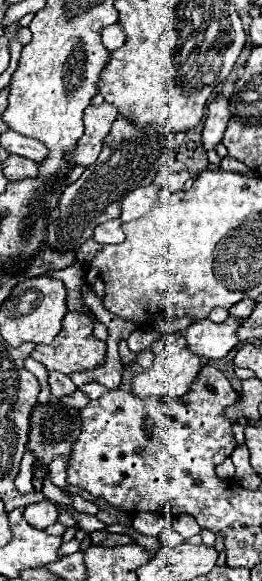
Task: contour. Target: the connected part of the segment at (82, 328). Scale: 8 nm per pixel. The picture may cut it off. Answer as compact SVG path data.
M67 312L63 318L63 330L57 334L53 344L35 346L35 350L31 352L31 358L41 362L47 370L57 370L63 374L91 370L103 362L103 356L105 356L105 342L93 336L93 322L87 314L81 312Z

